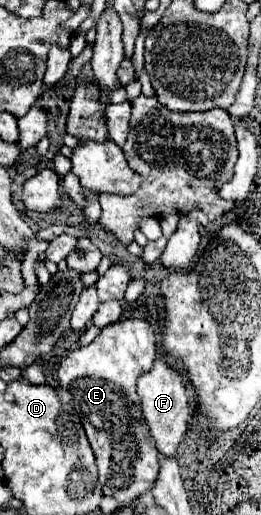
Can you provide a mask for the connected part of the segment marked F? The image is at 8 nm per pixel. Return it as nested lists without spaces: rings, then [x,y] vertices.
[[[157,358],[153,368],[145,372],[137,382],[137,394],[141,400],[143,420],[147,424],[149,436],[155,442],[155,448],[163,456],[173,456],[181,438],[189,428],[189,404],[185,394],[185,382],[181,380],[179,372],[167,364],[167,360]]]

